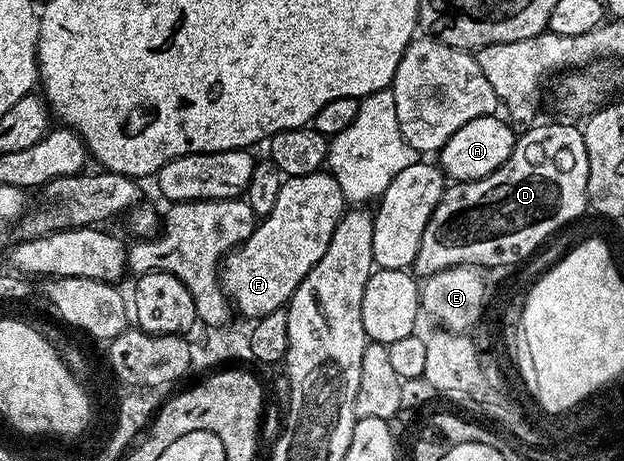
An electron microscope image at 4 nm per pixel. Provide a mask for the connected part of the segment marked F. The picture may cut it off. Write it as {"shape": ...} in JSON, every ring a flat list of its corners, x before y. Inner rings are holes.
{"shape":[[329,171,286,177,280,187,280,195,276,195,276,207,272,207,268,217,259,220,252,235,241,247,227,253,226,260,220,266,222,289,230,298,233,308,237,312,239,309,249,319,257,319,283,308,304,275,308,275,308,271,320,263,324,251,328,251,328,243,332,243,332,231,336,231,336,223,340,223,347,208,348,202,340,191,340,183,336,183]]}

